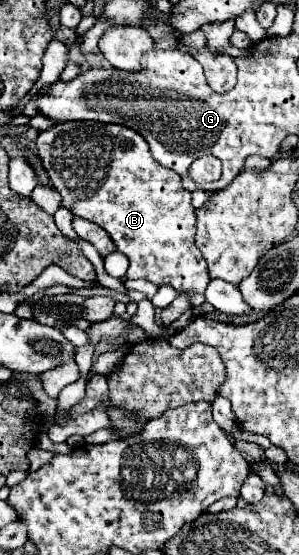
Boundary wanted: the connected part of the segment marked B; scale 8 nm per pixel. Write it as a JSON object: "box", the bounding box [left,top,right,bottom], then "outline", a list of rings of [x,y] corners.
{"box":[37,123,209,307],"outline":[[[59,123],[47,131],[41,131],[37,141],[37,157],[47,171],[47,177],[63,197],[63,207],[73,215],[89,219],[103,227],[117,249],[129,257],[127,279],[147,279],[155,285],[171,285],[177,293],[191,293],[191,307],[205,303],[205,287],[209,283],[207,263],[195,247],[195,209],[191,205],[191,193],[183,189],[181,177],[159,165],[147,141],[123,125],[111,123]]]}

